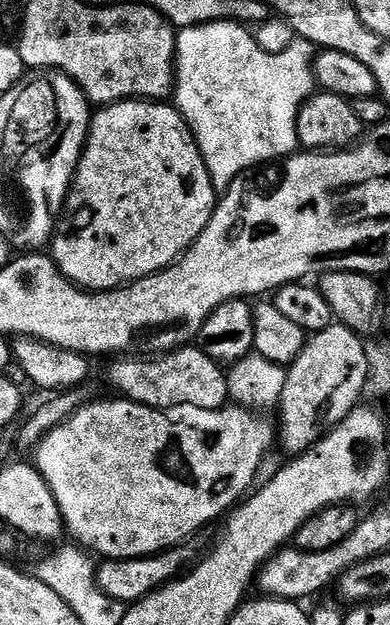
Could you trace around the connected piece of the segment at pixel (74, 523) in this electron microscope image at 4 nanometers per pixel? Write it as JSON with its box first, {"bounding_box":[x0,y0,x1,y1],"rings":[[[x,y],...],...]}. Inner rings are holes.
{"bounding_box":[35,345,275,561],"rings":[[[186,345],[177,348],[176,351],[158,354],[156,357],[125,357],[120,361],[110,363],[113,364],[109,367],[109,383],[113,387],[118,387],[124,397],[121,397],[121,399],[109,399],[106,403],[100,403],[100,401],[88,403],[85,407],[78,409],[67,421],[59,424],[51,433],[47,433],[47,437],[41,440],[35,448],[35,454],[37,454],[35,466],[51,489],[51,493],[61,510],[61,519],[65,523],[66,532],[70,536],[74,535],[83,546],[90,547],[91,550],[98,551],[99,554],[106,555],[109,559],[137,561],[142,557],[152,557],[158,553],[165,553],[176,548],[181,545],[181,542],[188,535],[195,534],[200,527],[207,526],[212,519],[219,518],[218,520],[220,520],[234,504],[244,500],[247,492],[254,486],[253,478],[256,477],[257,470],[260,469],[261,462],[265,459],[265,454],[272,449],[273,443],[275,447],[275,427],[274,424],[272,427],[265,419],[256,419],[253,416],[256,414],[252,410],[240,405],[226,405],[219,411],[215,409],[199,409],[191,405],[161,410],[156,407],[145,407],[142,403],[137,403],[137,397],[141,397],[141,393],[143,393],[143,385],[167,383],[167,375],[218,375],[223,370],[222,366],[214,362],[205,351],[201,350],[200,346]],[[130,397],[135,397],[135,403],[129,402]]]}

